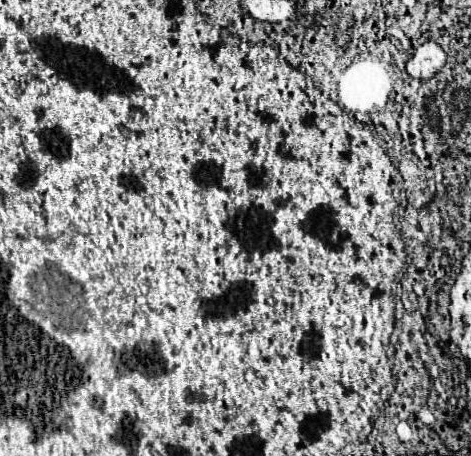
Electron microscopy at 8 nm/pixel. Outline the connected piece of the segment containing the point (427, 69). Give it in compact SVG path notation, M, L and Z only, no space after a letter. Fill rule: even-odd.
M427 41L421 47L417 47L411 59L407 61L407 73L417 79L429 79L437 71L441 71L441 67L445 65L445 59L447 59L447 53L443 51L443 47L437 45L435 41Z

